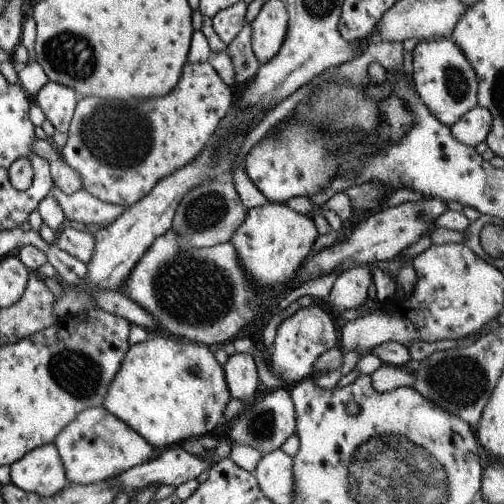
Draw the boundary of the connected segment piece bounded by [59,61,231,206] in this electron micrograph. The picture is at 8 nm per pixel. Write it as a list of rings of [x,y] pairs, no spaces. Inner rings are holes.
[[[187,61],[182,66],[175,86],[163,96],[141,100],[141,110],[139,110],[139,106],[125,106],[123,100],[117,102],[117,100],[101,100],[101,98],[93,98],[93,96],[80,97],[75,105],[71,122],[68,126],[66,141],[59,149],[59,154],[63,159],[63,162],[78,174],[80,181],[82,182],[83,190],[91,193],[105,203],[129,206],[136,200],[139,200],[146,192],[149,192],[158,180],[171,174],[171,172],[178,169],[180,166],[191,162],[191,160],[200,153],[203,145],[210,140],[211,136],[216,131],[217,123],[226,115],[228,109],[231,108],[229,99],[229,87],[219,78],[219,76],[217,76],[217,73],[207,61],[204,63],[190,63]]]

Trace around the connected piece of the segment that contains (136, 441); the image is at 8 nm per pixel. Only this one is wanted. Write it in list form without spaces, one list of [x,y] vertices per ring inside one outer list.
[[[102,406],[83,409],[57,436],[53,444],[58,450],[64,475],[69,483],[86,485],[113,478],[132,466],[149,460],[152,446],[139,434]]]

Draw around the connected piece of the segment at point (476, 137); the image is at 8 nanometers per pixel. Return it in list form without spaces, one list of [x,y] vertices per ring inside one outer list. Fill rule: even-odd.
[[[476,104],[449,127],[451,136],[461,144],[474,147],[486,139],[491,119],[487,108]]]

